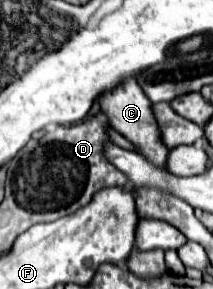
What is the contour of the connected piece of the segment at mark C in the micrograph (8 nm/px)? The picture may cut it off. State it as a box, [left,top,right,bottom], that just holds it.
[99,81,171,173]

